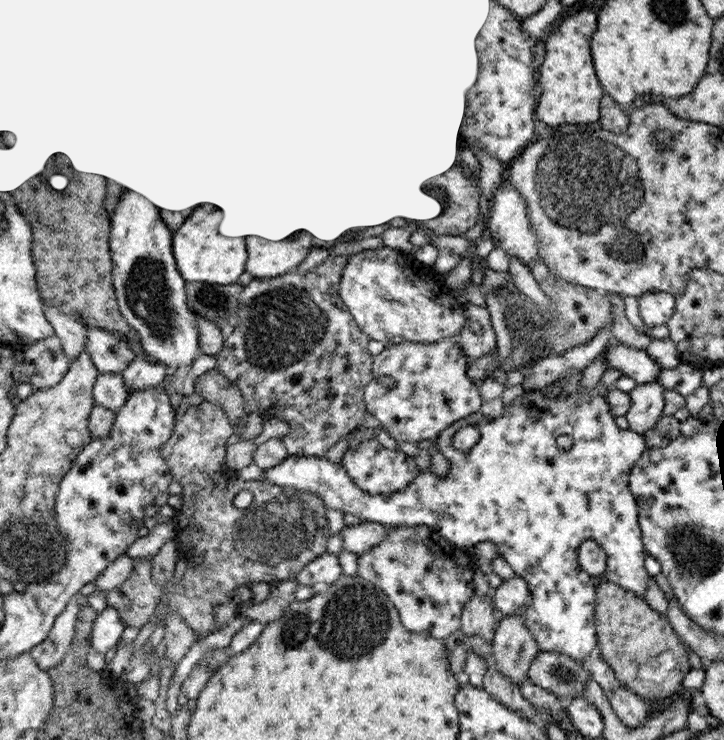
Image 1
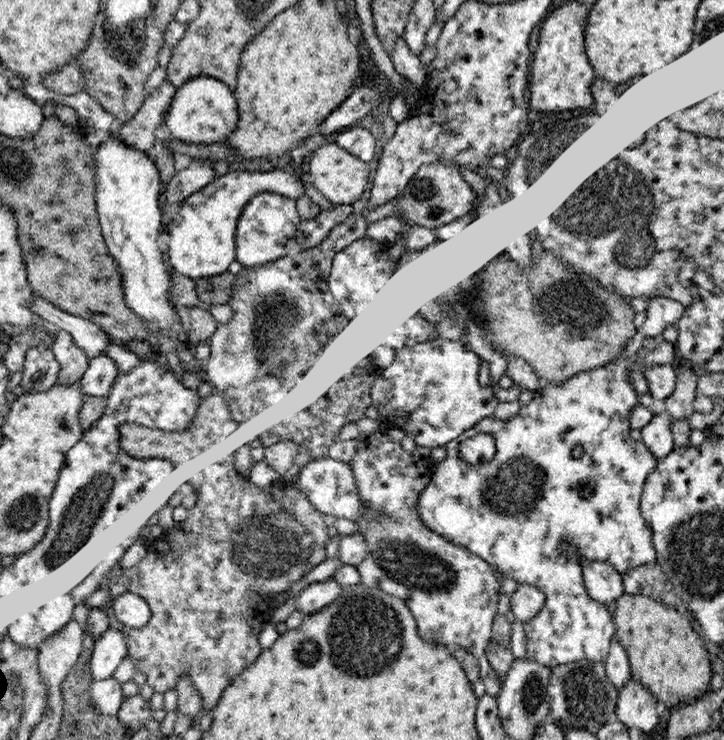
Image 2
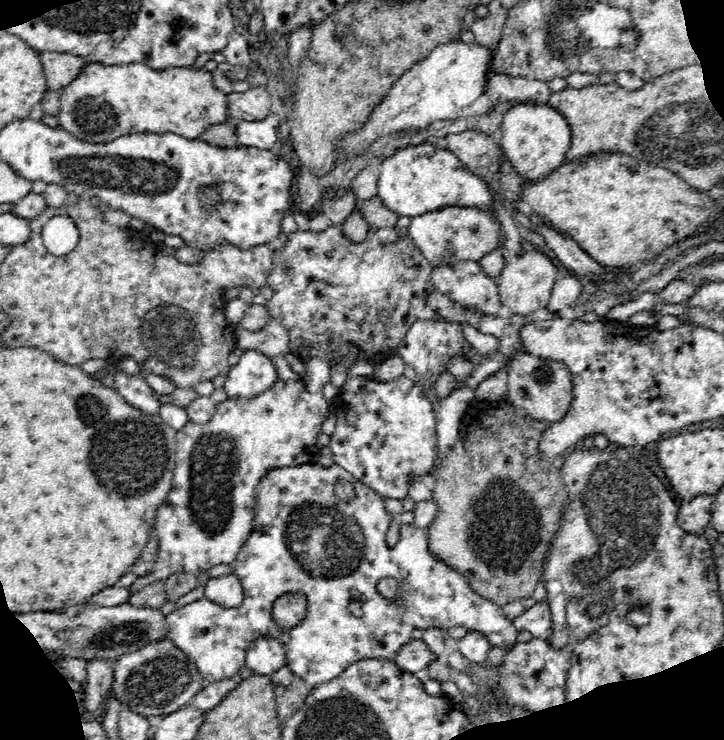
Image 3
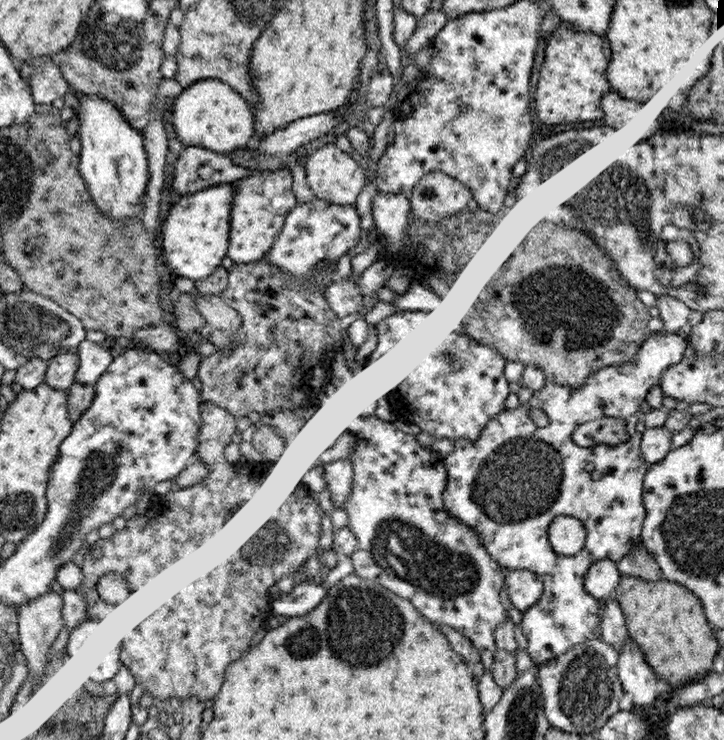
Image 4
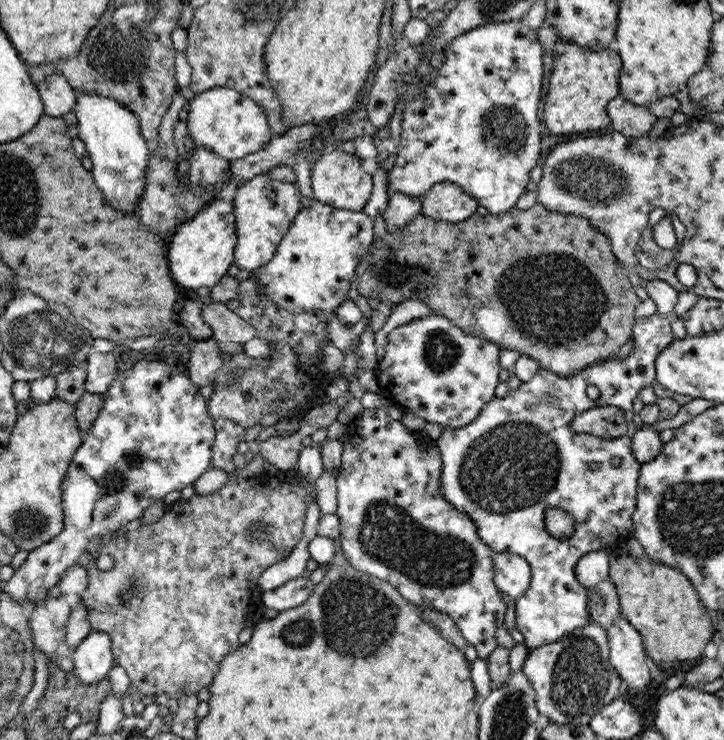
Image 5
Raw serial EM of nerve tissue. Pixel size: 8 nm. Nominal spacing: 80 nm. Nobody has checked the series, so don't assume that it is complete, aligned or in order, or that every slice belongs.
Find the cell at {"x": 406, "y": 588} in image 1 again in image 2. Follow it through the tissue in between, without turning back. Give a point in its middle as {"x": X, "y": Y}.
{"x": 454, "y": 594}

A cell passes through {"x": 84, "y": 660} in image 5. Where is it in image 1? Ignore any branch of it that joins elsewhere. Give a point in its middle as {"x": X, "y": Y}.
{"x": 108, "y": 628}

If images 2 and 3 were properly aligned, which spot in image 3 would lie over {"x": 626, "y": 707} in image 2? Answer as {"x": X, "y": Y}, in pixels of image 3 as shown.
{"x": 162, "y": 722}

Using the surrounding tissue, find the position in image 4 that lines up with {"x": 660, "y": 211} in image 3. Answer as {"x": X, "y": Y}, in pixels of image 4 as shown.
{"x": 320, "y": 27}

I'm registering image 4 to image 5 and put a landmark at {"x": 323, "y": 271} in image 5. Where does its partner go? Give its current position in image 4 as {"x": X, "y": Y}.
{"x": 314, "y": 261}

